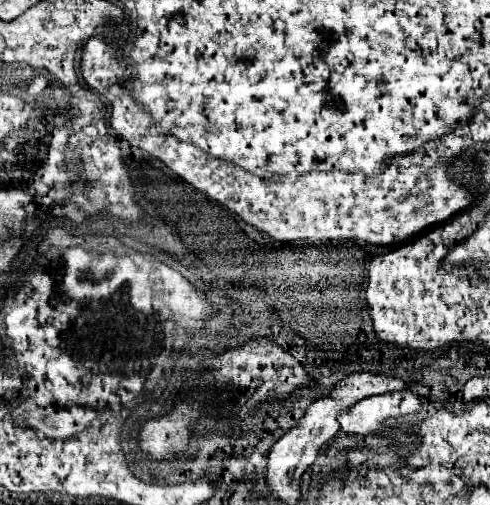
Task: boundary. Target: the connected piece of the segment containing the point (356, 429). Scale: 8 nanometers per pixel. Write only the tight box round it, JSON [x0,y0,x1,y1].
[339,390,421,436]

